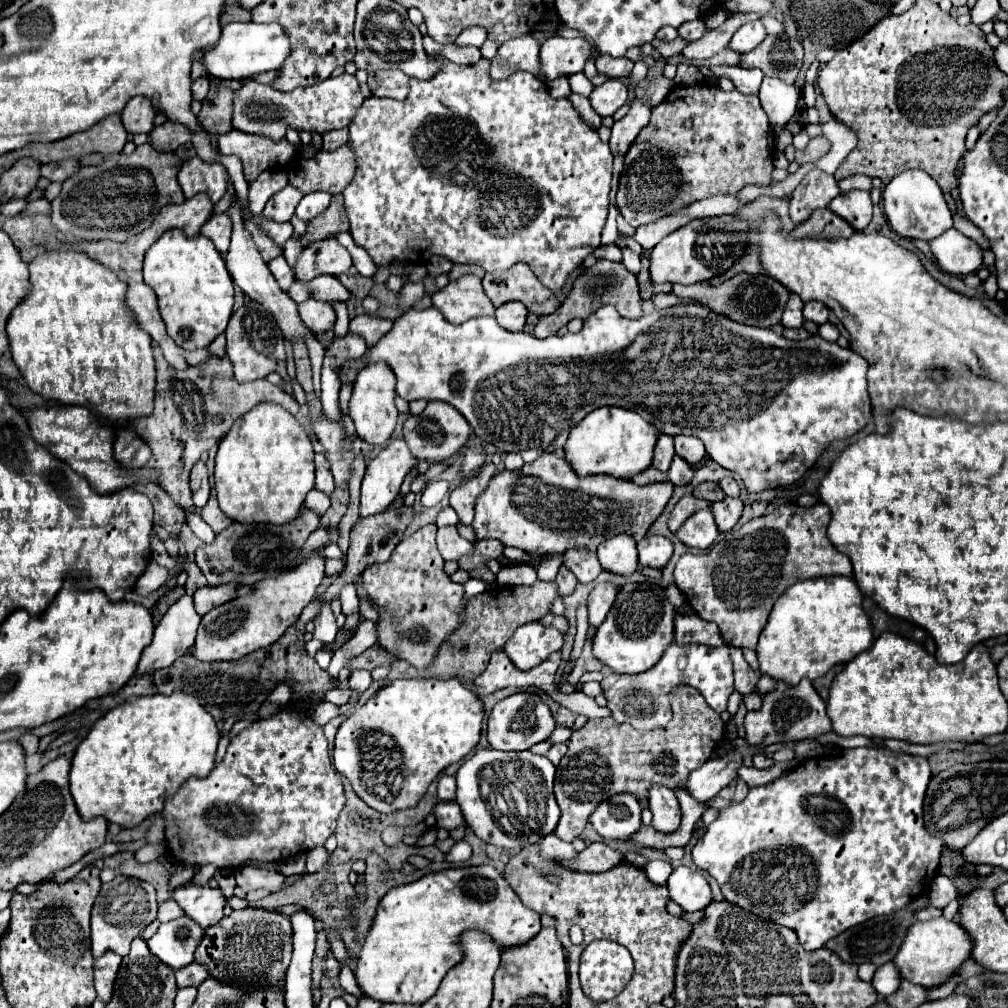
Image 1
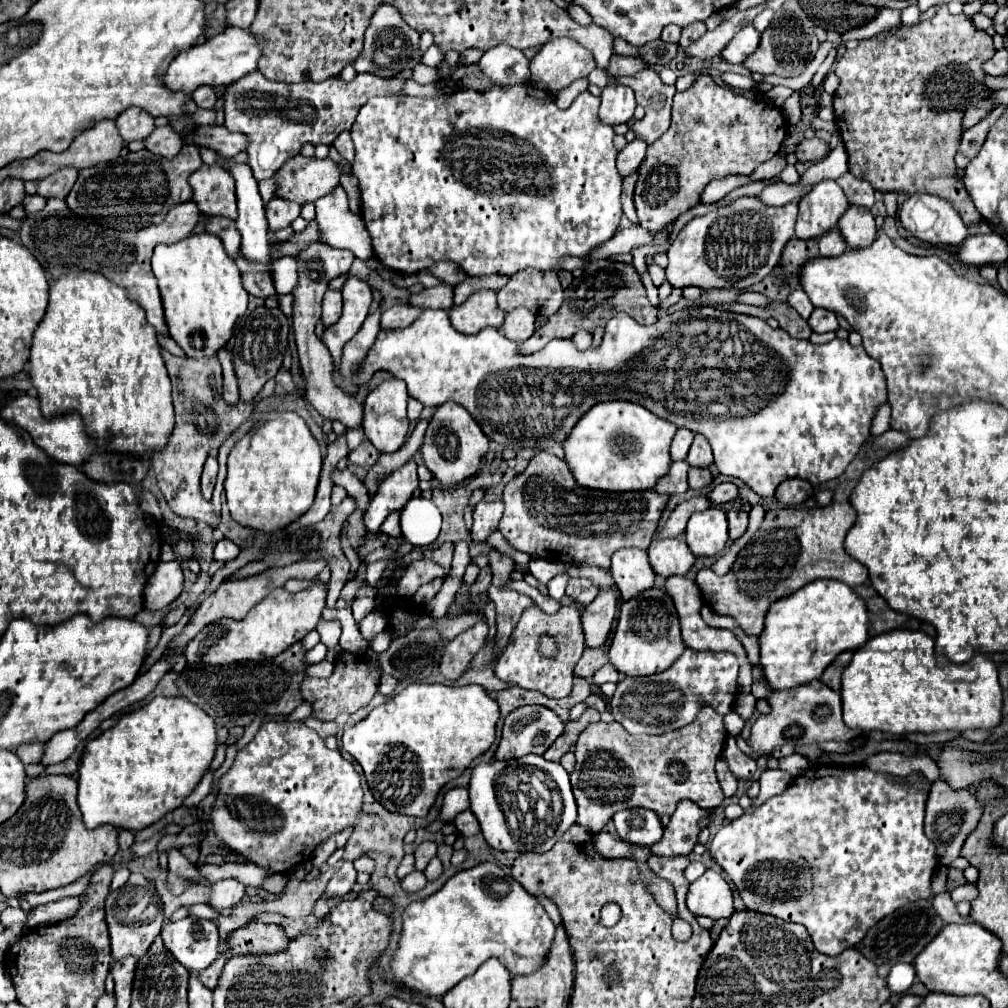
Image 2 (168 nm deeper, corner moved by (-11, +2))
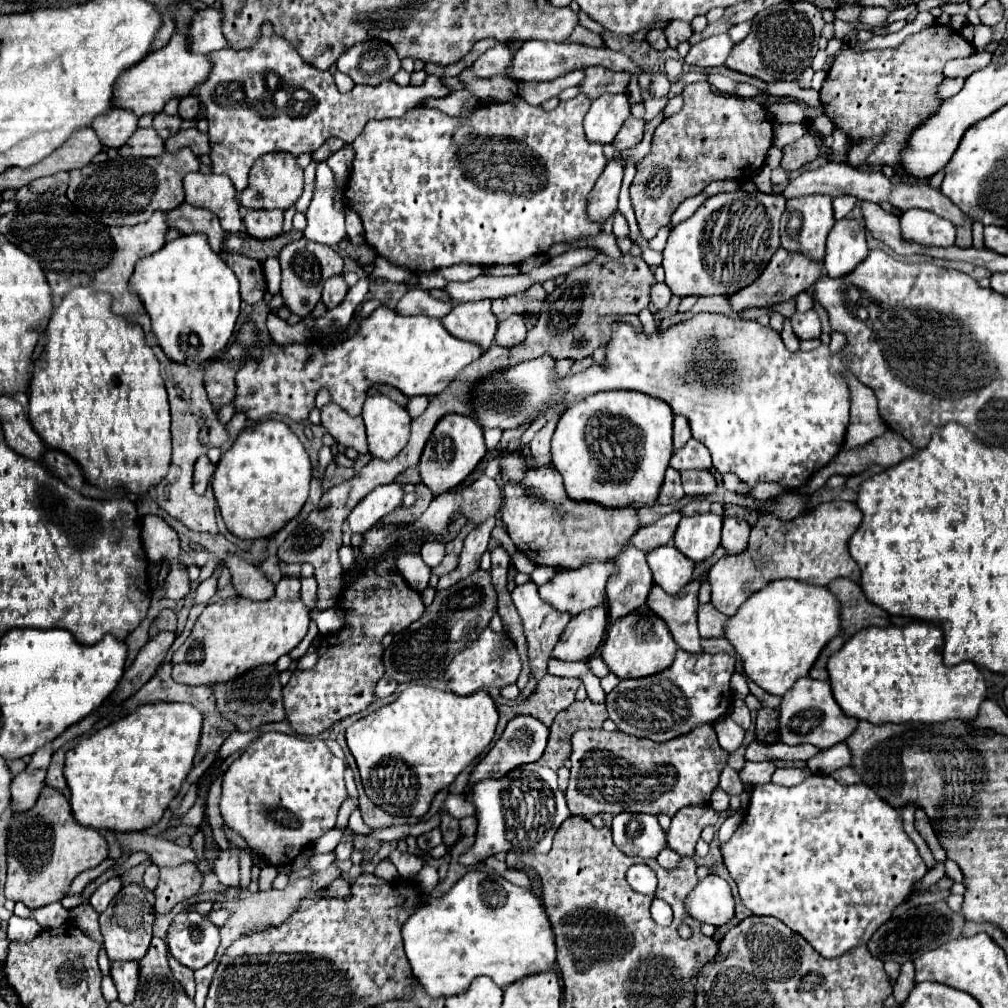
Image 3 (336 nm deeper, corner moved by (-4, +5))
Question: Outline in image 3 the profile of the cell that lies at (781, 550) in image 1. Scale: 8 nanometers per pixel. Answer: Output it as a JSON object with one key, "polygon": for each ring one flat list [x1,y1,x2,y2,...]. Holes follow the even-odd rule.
{"polygon":[[831,501,807,509,791,521,783,521,773,513,759,513,757,523,751,527,751,537,737,557,719,559,709,571,711,605,725,615,733,615,749,595,777,579,799,579,817,585,845,577,859,581,859,567,847,551,847,541,859,527,863,515,855,503]]}

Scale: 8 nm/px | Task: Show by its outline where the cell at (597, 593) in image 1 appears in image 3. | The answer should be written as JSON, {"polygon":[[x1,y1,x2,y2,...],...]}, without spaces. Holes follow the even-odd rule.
{"polygon":[[605,605,591,607,589,611,581,611,581,615,573,615,565,631,561,633,559,643,553,649,555,659,563,661,583,661,589,659,605,637,607,627,607,609]]}

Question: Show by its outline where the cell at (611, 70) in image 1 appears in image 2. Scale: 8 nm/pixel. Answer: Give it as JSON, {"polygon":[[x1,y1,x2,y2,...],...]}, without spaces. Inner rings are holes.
{"polygon":[[614,54,610,58,610,64,608,64,608,74,610,76,634,76,636,72,644,70,646,64,640,60,640,58,626,58,626,56,618,56]]}

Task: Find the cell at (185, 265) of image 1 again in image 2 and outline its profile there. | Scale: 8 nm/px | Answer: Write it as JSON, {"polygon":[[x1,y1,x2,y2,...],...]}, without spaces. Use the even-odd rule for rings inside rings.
{"polygon":[[204,232,204,234,188,236,170,246,158,244,152,256,152,272,158,280,158,288,162,294,164,320,168,326,168,334,184,350,184,354,188,358,204,358,204,356,214,356,220,348,224,348,226,342,232,338,236,320,242,318,248,308,248,292,242,286,242,276,238,266,224,252,220,238]]}

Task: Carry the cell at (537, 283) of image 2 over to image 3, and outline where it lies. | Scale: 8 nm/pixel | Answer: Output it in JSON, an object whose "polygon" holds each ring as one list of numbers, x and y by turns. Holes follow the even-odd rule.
{"polygon":[[533,283,527,291,509,295,505,299,493,299,493,313,499,321,507,319,513,313,540,313,541,305,545,303,547,293,541,283]]}

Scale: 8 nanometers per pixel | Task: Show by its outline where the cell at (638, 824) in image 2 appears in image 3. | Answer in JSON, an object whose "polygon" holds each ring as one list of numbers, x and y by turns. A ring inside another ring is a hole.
{"polygon":[[617,813,611,829,615,845,627,855,657,857,657,853,667,845,665,833,655,815]]}

